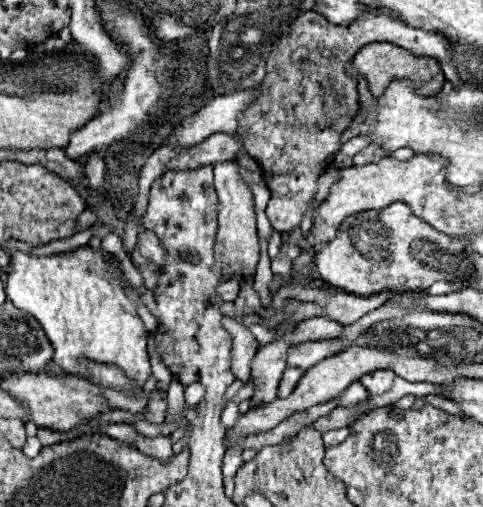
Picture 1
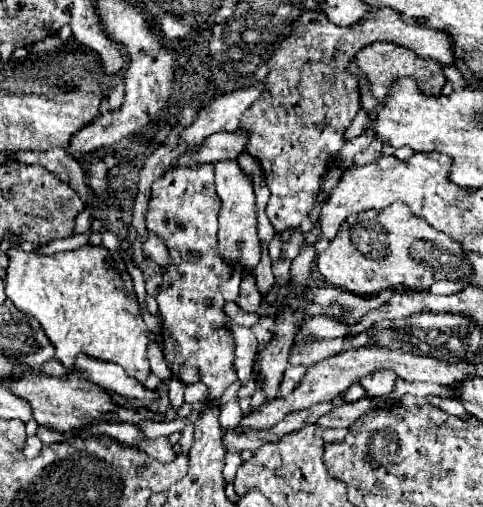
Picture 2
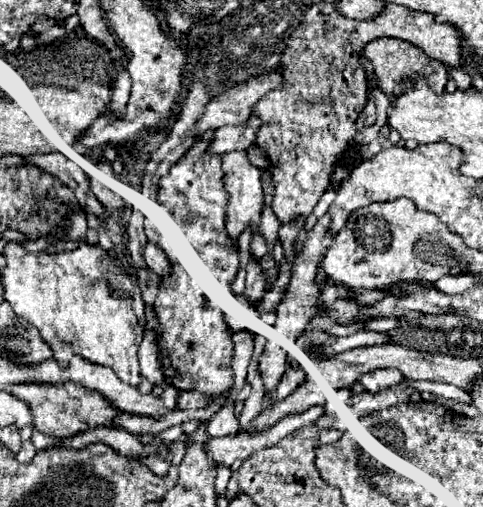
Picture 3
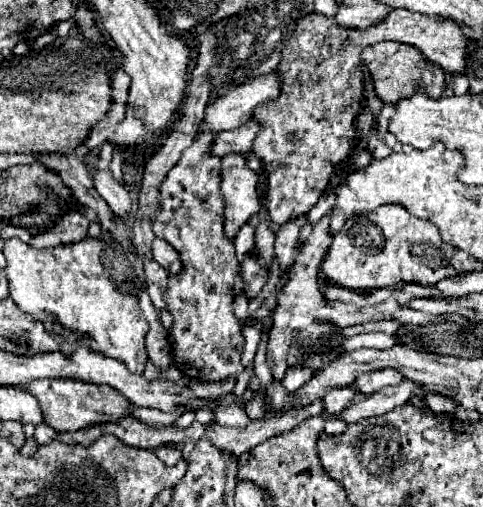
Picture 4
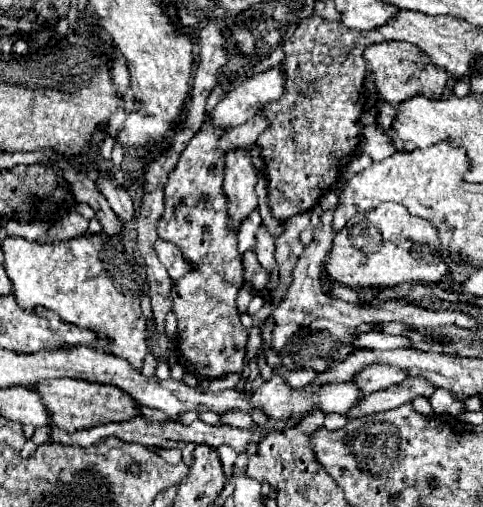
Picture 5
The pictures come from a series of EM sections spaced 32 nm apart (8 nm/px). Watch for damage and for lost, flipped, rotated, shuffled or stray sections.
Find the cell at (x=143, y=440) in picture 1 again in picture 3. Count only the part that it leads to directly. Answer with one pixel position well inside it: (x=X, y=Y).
(x=155, y=462)

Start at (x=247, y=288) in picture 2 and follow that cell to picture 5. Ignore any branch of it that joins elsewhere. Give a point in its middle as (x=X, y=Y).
(x=256, y=276)

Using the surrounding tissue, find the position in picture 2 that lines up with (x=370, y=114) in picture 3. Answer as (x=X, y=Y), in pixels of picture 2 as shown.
(x=364, y=121)

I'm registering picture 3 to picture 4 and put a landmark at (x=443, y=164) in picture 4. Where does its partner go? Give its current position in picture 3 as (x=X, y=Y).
(x=449, y=158)

